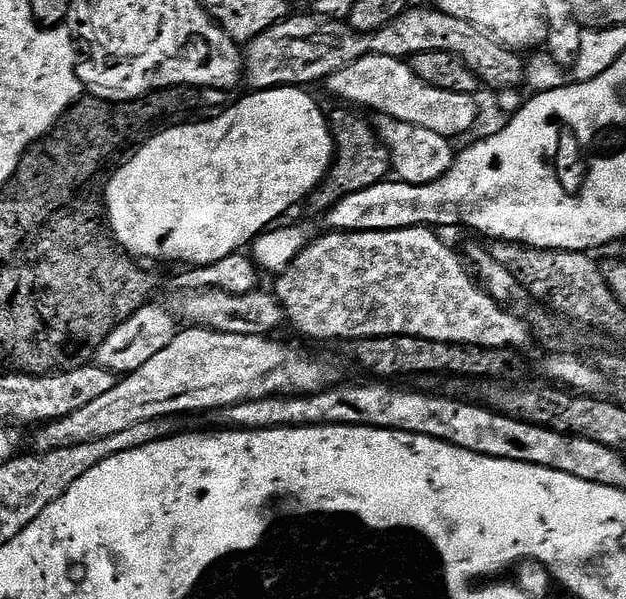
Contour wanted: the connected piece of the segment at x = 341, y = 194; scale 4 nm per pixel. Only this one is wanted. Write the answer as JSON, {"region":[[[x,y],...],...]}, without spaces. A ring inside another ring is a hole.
{"region":[[[345,110],[349,111],[330,112],[329,119],[333,124],[335,136],[335,157],[326,179],[309,196],[312,209],[320,213],[330,211],[353,193],[361,193],[361,189],[369,189],[384,182],[393,171],[391,151],[379,138],[372,120],[369,121],[365,116],[358,115],[358,113],[363,114],[358,110]]]}

